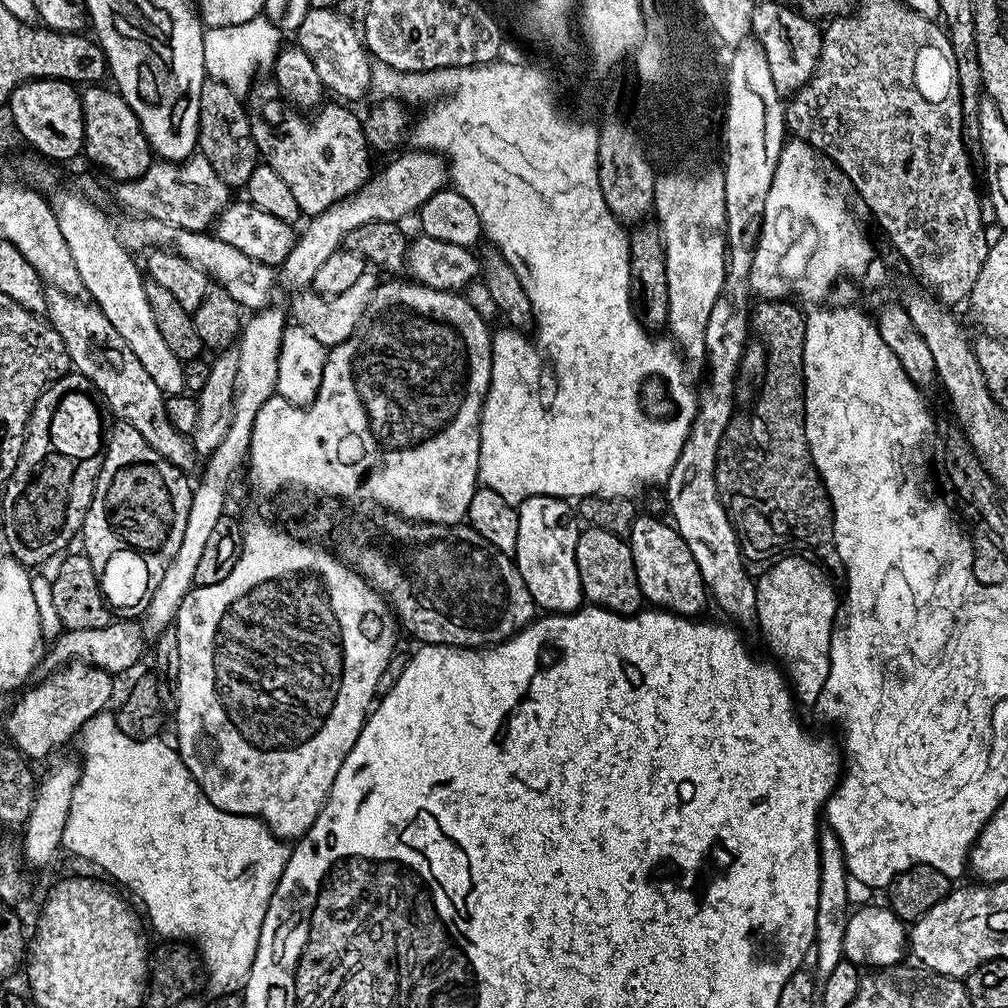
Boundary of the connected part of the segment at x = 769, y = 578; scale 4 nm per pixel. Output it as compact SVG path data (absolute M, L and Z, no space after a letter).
M783 556L775 559L761 577L757 577L756 585L756 615L759 627L765 636L772 642L775 654L784 662L782 663L789 687L793 697L800 703L815 707L819 694L826 684L829 674L830 638L832 626L839 608L838 592L830 581L827 573L819 566L802 556Z

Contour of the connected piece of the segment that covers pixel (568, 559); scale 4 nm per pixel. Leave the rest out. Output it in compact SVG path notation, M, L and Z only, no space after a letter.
M531 496L519 505L518 546L516 547L516 569L526 582L537 609L548 614L567 614L577 611L584 600L580 589L576 547L582 528L577 513L567 499L558 496Z

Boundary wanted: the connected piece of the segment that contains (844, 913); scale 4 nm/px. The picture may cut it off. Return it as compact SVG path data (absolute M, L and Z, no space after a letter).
M824 826L818 832L818 850L820 851L820 873L818 874L818 914L815 915L815 941L818 960L814 967L814 978L817 983L824 983L831 971L844 958L844 938L848 932L848 884L850 877L844 861L844 851L840 839L832 829Z

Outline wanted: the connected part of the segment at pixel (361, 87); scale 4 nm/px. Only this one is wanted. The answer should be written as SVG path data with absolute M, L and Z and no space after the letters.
M311 7L302 18L302 26L294 33L295 47L310 54L310 62L318 70L325 89L344 102L360 100L372 88L373 57L370 55L357 25L339 15L335 8Z

